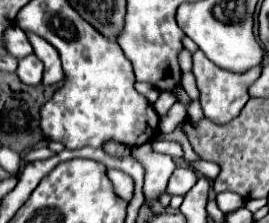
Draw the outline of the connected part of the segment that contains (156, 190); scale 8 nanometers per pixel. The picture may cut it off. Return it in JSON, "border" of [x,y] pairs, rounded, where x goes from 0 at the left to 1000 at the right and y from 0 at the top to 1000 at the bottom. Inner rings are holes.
{"border":[[[558,637],[491,664],[491,691],[535,744],[535,879],[580,897],[617,852],[625,798],[654,753],[639,709],[617,691],[565,682]]]}

